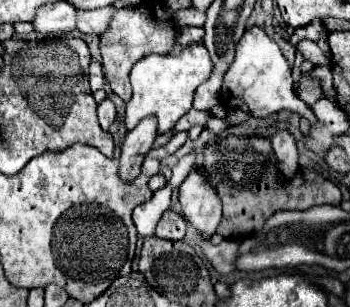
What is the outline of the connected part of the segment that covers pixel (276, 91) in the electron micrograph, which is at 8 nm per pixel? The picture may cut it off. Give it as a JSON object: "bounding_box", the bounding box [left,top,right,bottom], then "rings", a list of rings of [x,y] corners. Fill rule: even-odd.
{"bounding_box":[220,27,316,125],"rings":[[[258,27],[248,29],[242,39],[236,45],[234,61],[230,63],[228,71],[224,73],[224,83],[220,89],[220,95],[226,95],[230,99],[240,99],[240,103],[246,103],[250,113],[254,117],[270,117],[282,109],[294,111],[302,117],[306,117],[312,125],[316,123],[316,117],[308,105],[304,105],[302,99],[296,97],[292,89],[292,71],[280,51],[280,47]]]}

